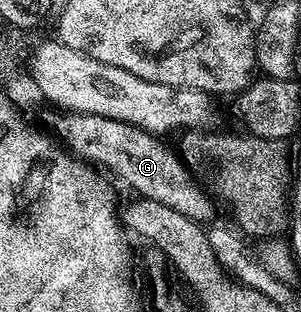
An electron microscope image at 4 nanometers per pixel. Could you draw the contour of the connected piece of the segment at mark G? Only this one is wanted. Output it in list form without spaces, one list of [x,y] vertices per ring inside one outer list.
[[[73,110],[56,112],[52,118],[52,130],[51,133],[59,139],[62,146],[64,141],[63,149],[67,153],[93,167],[105,166],[133,190],[133,195],[166,204],[199,224],[207,223],[205,221],[211,216],[213,199],[190,177],[179,153],[173,147],[171,150],[152,131],[122,120]]]

